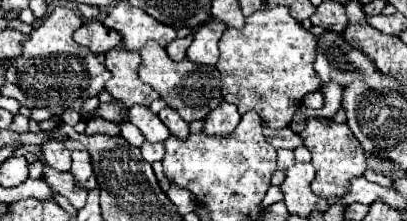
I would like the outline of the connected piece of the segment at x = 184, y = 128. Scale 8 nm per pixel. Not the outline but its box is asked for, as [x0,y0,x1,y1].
[157,107,189,141]

